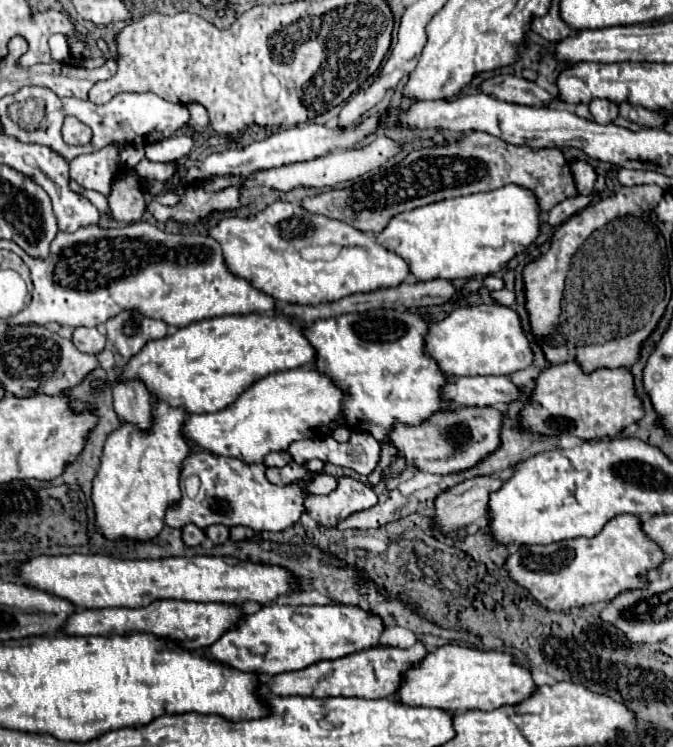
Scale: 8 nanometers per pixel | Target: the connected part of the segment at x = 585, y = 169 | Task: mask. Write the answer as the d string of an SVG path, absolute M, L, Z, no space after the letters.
M575 161L571 165L571 173L575 177L575 183L577 183L577 189L579 189L579 195L589 195L593 191L593 183L597 179L593 167L585 161Z

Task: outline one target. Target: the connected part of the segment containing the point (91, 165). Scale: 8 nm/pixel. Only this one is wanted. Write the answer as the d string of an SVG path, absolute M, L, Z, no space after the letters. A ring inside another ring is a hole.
M109 145L97 153L73 159L69 165L69 175L79 185L85 185L87 189L107 195L111 179L117 173L117 169L119 169L119 151L113 145Z

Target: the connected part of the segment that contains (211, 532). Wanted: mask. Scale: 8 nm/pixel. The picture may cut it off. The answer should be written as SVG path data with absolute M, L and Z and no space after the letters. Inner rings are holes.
M211 525L205 533L207 533L207 537L209 537L215 545L221 545L221 543L227 541L227 537L229 537L229 529L227 529L225 525Z

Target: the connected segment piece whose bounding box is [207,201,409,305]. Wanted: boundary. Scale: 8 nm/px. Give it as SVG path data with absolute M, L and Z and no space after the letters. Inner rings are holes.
M275 201L251 217L225 217L207 233L219 241L229 273L249 281L255 289L279 299L281 303L329 303L353 293L397 287L409 275L407 263L399 255L383 249L375 241L375 235L367 235L343 221L313 215L301 205L287 201ZM329 243L337 243L341 247L365 247L365 253L351 253L349 257L337 261L309 261L299 255L301 247Z

